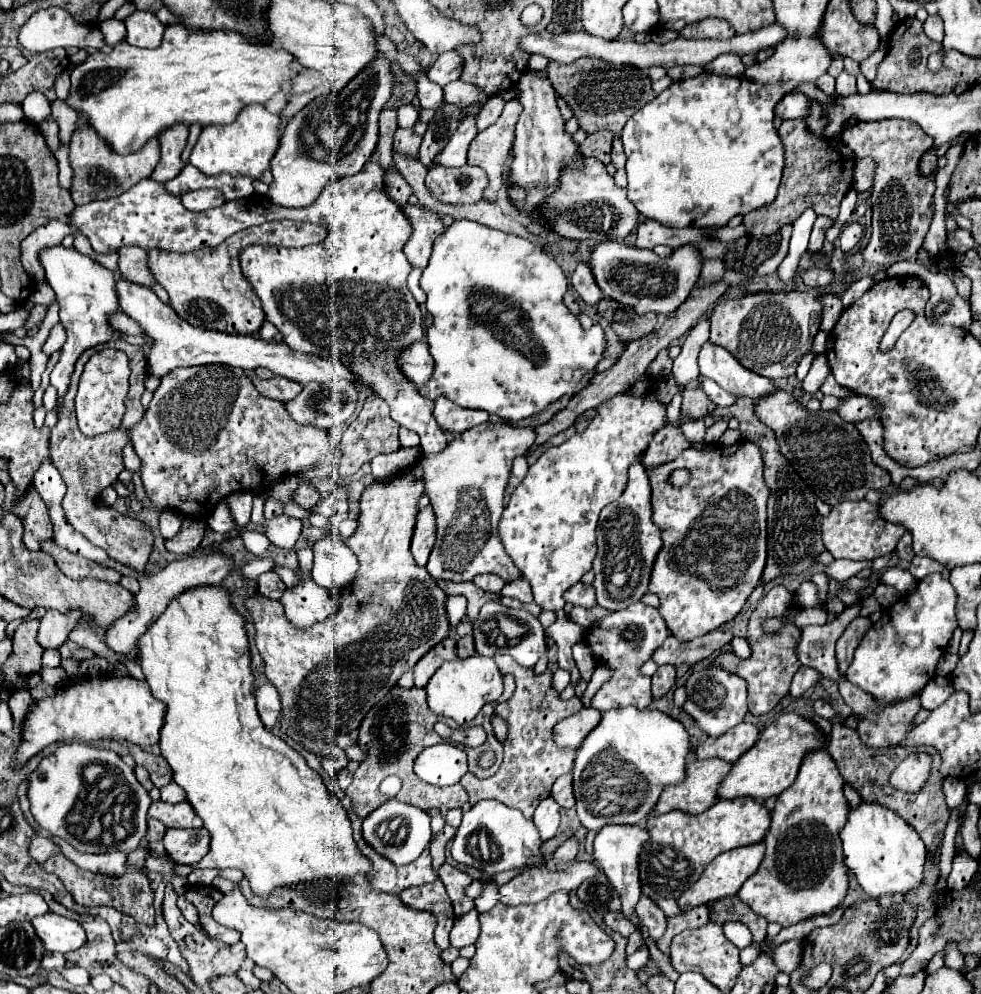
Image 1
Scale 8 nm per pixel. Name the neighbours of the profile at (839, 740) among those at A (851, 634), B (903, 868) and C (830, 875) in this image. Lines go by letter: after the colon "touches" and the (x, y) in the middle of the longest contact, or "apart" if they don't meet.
A: apart
B: touches (904, 820)
C: touches (835, 763)

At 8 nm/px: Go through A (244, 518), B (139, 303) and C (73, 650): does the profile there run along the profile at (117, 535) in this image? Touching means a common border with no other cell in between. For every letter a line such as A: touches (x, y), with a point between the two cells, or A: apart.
A: apart
B: touches (147, 365)
C: apart

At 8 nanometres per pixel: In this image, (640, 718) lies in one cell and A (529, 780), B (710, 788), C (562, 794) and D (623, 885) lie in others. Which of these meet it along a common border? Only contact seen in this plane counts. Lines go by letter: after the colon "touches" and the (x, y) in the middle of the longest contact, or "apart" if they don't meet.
A: touches (574, 760)
B: touches (671, 783)
C: touches (572, 789)
D: touches (620, 824)

